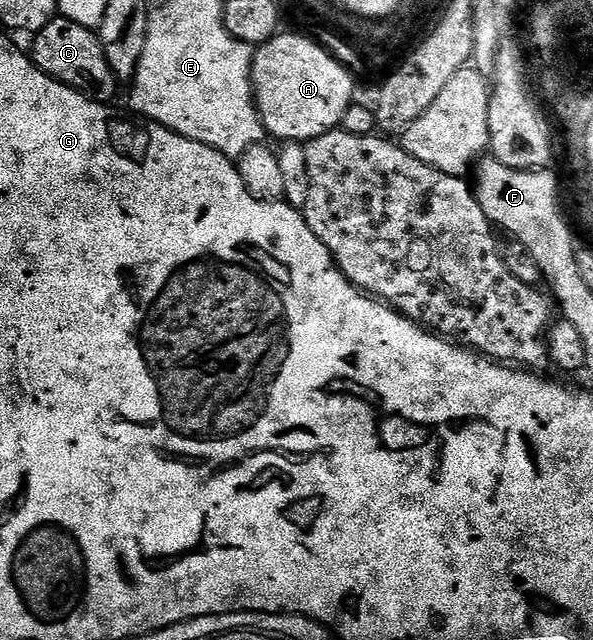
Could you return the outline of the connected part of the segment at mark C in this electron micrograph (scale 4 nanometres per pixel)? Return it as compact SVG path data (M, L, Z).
M56 16L34 35L32 42L35 43L29 49L30 57L49 77L72 86L74 90L94 98L100 104L112 101L110 98L115 94L117 79L113 68L109 68L107 53L103 50L103 43L99 41L96 31L68 18Z

